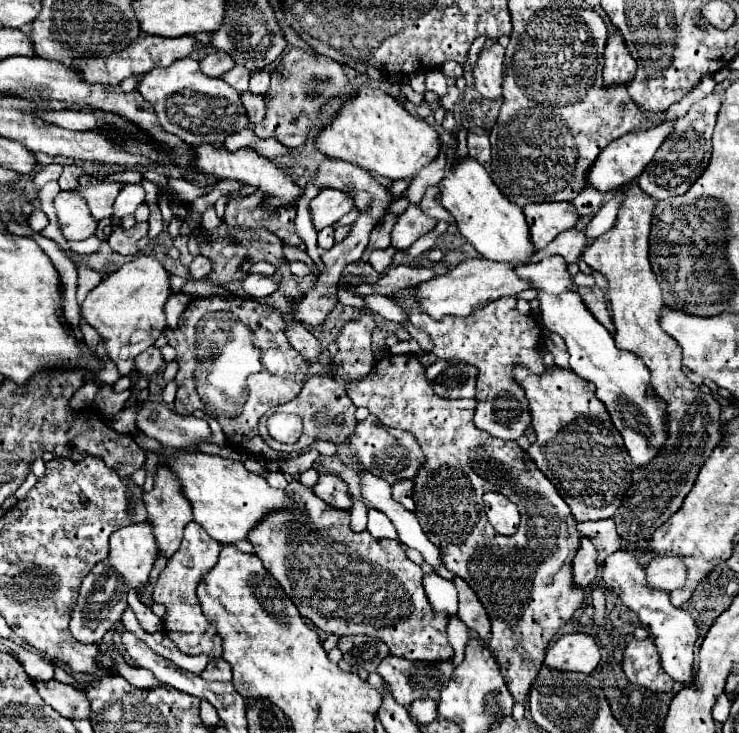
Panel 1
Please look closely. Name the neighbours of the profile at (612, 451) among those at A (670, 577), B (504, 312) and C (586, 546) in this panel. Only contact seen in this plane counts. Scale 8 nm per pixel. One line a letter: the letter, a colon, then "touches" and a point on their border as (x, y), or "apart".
A: apart
B: touches (523, 388)
C: apart

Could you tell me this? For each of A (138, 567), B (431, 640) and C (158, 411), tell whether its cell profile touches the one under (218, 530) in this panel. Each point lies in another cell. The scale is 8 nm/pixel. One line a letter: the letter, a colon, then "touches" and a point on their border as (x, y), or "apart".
A: apart
B: touches (264, 518)
C: touches (185, 448)

